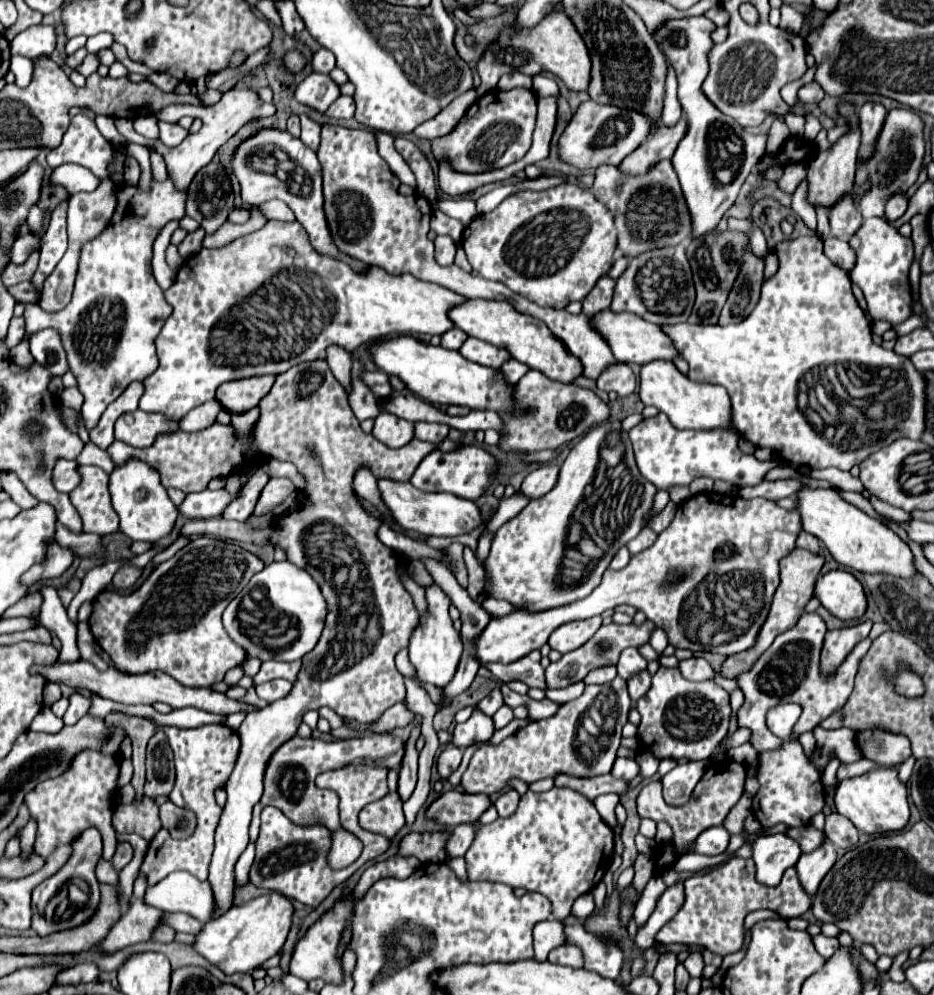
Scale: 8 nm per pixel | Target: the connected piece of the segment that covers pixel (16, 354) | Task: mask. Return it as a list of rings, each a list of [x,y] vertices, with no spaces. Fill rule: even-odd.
[[[27,337],[23,339],[21,345],[17,345],[17,347],[11,349],[11,361],[17,363],[19,367],[23,367],[23,369],[29,369],[35,363],[35,359],[31,357],[31,353],[27,349]]]

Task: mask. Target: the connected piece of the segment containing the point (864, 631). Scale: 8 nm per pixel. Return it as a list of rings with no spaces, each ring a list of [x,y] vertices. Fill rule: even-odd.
[[[871,621],[859,623],[849,629],[835,629],[825,635],[825,645],[821,651],[821,675],[829,677],[837,671],[837,667],[847,659],[847,655],[853,651],[853,647],[865,639],[871,631]]]

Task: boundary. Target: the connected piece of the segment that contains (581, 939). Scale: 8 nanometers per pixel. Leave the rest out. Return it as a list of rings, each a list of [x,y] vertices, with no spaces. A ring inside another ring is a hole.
[[[581,925],[565,927],[565,939],[567,939],[565,945],[577,945],[581,949],[587,969],[591,969],[603,977],[609,977],[609,979],[619,977],[621,963],[623,963],[621,947],[597,939]]]

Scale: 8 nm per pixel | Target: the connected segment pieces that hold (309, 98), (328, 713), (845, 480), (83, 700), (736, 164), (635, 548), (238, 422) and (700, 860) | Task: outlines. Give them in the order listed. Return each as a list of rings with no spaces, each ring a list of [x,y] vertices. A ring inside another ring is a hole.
[[[311,73],[295,89],[295,99],[319,113],[325,113],[339,95],[339,87],[329,79],[329,75],[321,73]]]
[[[323,707],[323,709],[319,709],[319,717],[325,717],[329,723],[331,723],[331,727],[333,729],[339,729],[339,727],[343,727],[343,719],[333,711],[333,709],[329,709],[329,707]]]
[[[827,467],[827,469],[813,469],[809,473],[809,477],[815,477],[815,479],[825,479],[845,491],[857,491],[857,493],[863,493],[863,483],[853,477],[849,471],[841,471],[841,469],[835,469],[835,467]]]
[[[73,693],[73,695],[69,697],[69,709],[67,709],[67,713],[63,715],[65,725],[77,723],[77,721],[87,713],[89,705],[91,705],[91,701],[89,701],[87,697],[83,697],[81,693]]]
[[[685,17],[685,19],[673,19],[673,21],[667,21],[663,23],[655,33],[653,33],[653,39],[655,43],[661,47],[663,55],[667,57],[667,61],[673,65],[675,69],[675,75],[677,75],[677,81],[679,81],[679,103],[683,107],[683,113],[685,113],[685,119],[687,119],[687,133],[685,137],[681,139],[675,155],[673,155],[673,167],[675,167],[675,173],[679,175],[679,181],[681,181],[681,189],[683,189],[683,195],[685,195],[685,201],[691,209],[691,217],[693,217],[693,223],[695,223],[695,233],[693,237],[697,235],[703,235],[707,231],[713,231],[719,223],[719,219],[725,215],[725,211],[733,205],[745,177],[751,173],[751,169],[759,163],[761,157],[757,157],[755,153],[751,151],[745,151],[745,145],[749,145],[751,149],[755,147],[755,141],[751,139],[751,143],[745,143],[749,139],[749,135],[745,135],[745,129],[731,117],[727,117],[725,113],[721,113],[709,99],[707,95],[703,93],[701,85],[709,73],[709,51],[713,49],[713,39],[711,39],[711,33],[717,29],[717,25],[707,19],[707,17]],[[727,169],[731,173],[731,179],[729,183],[723,183],[717,173]]]
[[[643,527],[643,531],[641,531],[635,539],[631,539],[631,541],[627,543],[627,549],[629,549],[631,555],[635,555],[635,553],[647,549],[649,545],[653,545],[655,539],[657,539],[657,533],[653,533],[649,527]]]
[[[253,407],[253,409],[245,411],[245,413],[231,413],[233,425],[235,425],[235,429],[237,429],[241,435],[249,435],[249,431],[253,429],[257,417],[259,417],[259,409],[257,409],[257,407]]]
[[[725,853],[723,857],[679,857],[673,865],[671,865],[671,869],[673,871],[687,871],[687,873],[697,873],[697,871],[701,871],[701,869],[705,869],[705,867],[713,867],[713,865],[717,865],[717,863],[721,863],[721,861],[725,861],[729,855]]]

